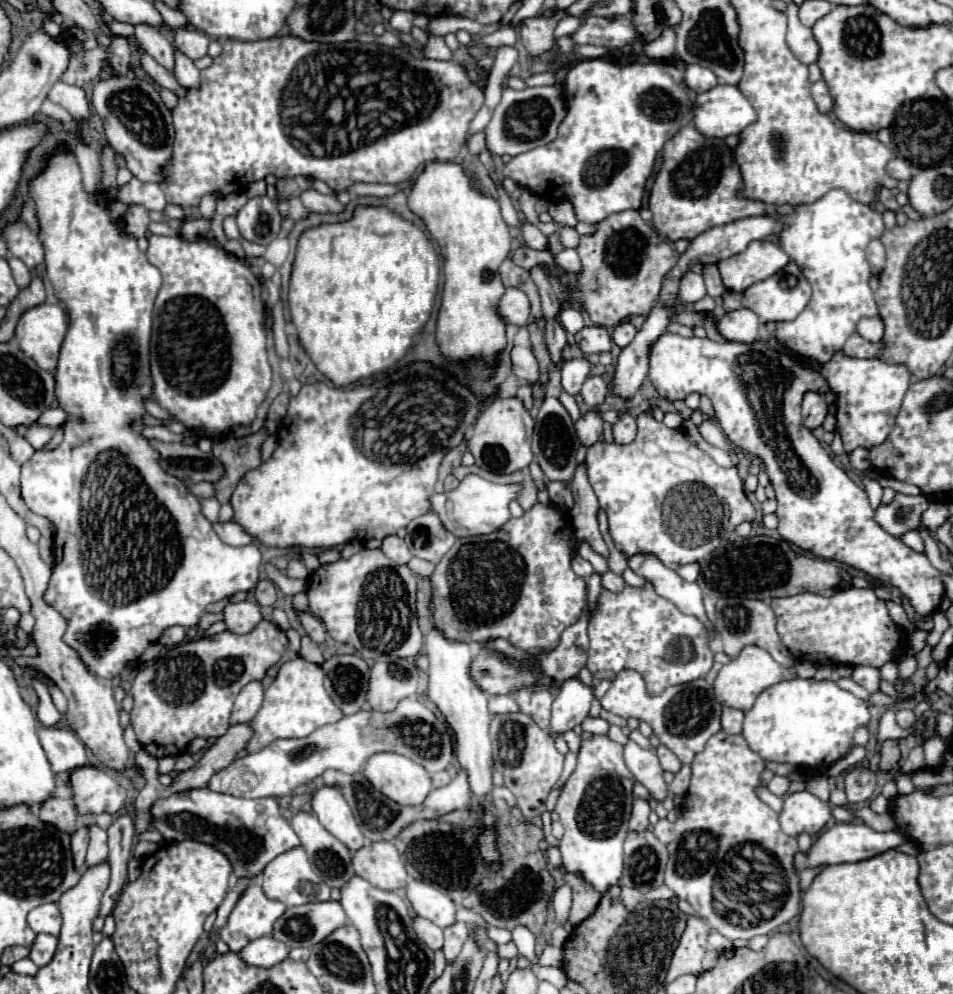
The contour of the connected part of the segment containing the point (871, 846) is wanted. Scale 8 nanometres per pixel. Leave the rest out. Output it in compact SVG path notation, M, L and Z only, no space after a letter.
M855 822L855 824L835 824L831 828L827 828L823 834L817 836L817 840L811 844L811 848L807 852L797 852L797 858L793 860L795 870L803 870L803 868L815 868L815 866L829 866L829 864L843 864L843 862L859 862L859 860L867 860L873 858L885 850L897 848L903 842L903 838L897 832L875 832L869 826Z

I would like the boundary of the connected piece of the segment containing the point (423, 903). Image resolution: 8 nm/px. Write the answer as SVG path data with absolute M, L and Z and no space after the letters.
M411 880L407 886L407 898L413 910L417 912L417 916L431 920L439 928L447 928L453 922L457 922L455 902L449 896L441 894L435 886L429 886L427 882Z

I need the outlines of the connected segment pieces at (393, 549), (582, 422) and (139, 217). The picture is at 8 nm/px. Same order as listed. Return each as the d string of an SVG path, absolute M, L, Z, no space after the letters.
M385 536L381 552L397 564L407 564L411 560L411 554L409 554L409 548L405 546L405 540L399 536Z
M589 410L585 414L581 414L581 418L575 424L577 436L581 440L581 444L591 446L597 440L601 440L601 432L603 432L603 420L599 416L597 410Z
M129 206L127 214L125 214L125 228L129 234L133 234L135 238L141 238L147 234L147 212L145 208L135 208L135 206Z

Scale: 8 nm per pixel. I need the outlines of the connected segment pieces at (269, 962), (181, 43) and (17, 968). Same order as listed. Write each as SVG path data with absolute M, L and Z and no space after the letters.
M265 936L257 938L257 942L249 942L239 956L251 966L271 968L289 956L289 946L285 946L285 942L277 942L273 936Z
M181 28L175 32L175 48L181 50L187 58L197 60L207 54L209 36L195 28Z
M23 958L23 960L13 962L13 964L11 964L11 970L13 970L13 972L17 972L17 974L29 974L29 976L33 976L33 974L37 974L39 966L37 966L33 960Z

